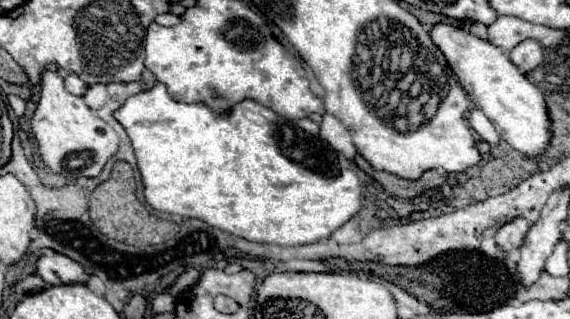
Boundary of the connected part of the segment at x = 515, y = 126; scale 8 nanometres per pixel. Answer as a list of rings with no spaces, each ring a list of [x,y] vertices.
[[[445,22],[431,26],[429,38],[433,40],[433,44],[437,44],[437,48],[441,48],[443,56],[447,58],[447,64],[455,72],[463,90],[469,94],[473,104],[481,112],[485,112],[485,116],[493,122],[495,130],[507,144],[529,156],[537,156],[549,146],[551,134],[543,94],[509,60],[507,50],[497,48],[487,40],[481,40],[465,28],[457,28]]]

